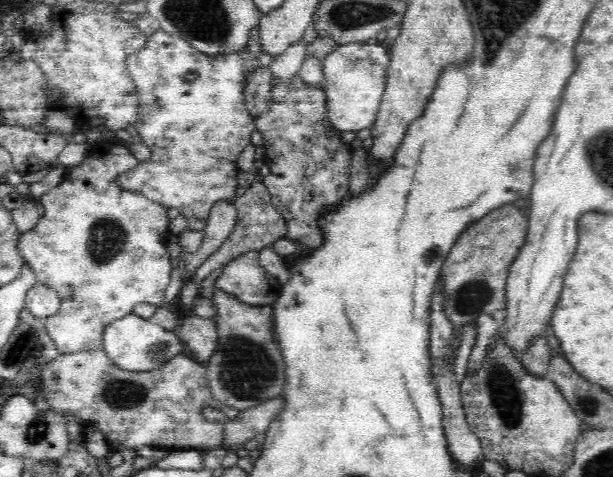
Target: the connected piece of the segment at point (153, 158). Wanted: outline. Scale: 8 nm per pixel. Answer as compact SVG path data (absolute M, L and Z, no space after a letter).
M159 28L154 30L146 38L145 45L135 53L129 54L126 59L126 66L132 80L134 81L135 95L137 96L137 121L134 123L134 127L138 131L142 143L145 144L150 151L150 157L145 162L138 162L138 166L135 169L125 172L119 177L121 188L124 190L134 191L142 193L147 199L154 201L155 203L164 205L169 208L171 212L179 209L180 215L183 215L186 219L205 219L209 217L209 213L212 212L212 208L217 203L228 203L234 201L238 196L235 190L237 189L237 158L246 145L251 143L251 133L256 130L253 123L252 114L246 108L244 102L244 93L246 85L247 74L251 70L257 69L259 65L258 57L255 57L249 49L243 48L242 50L234 51L230 54L206 54L194 47L186 38L182 38L180 35L174 35L165 32Z

